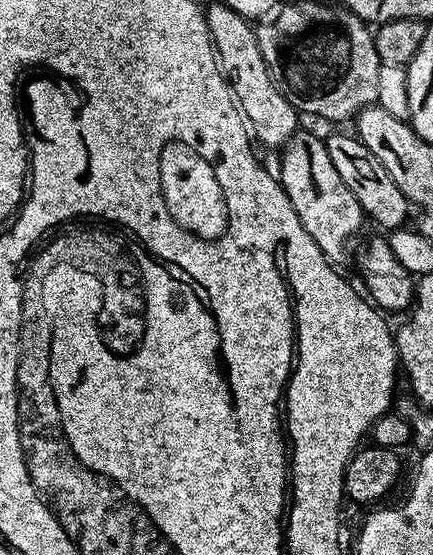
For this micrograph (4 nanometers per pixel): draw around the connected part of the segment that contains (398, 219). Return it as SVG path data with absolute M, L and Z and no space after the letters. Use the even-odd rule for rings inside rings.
M326 135L324 144L336 173L340 175L347 189L355 194L359 206L362 207L364 215L370 221L373 219L379 227L385 228L381 230L399 228L408 221L405 219L409 216L411 205L403 194L403 190L399 190L399 186L395 186L395 178L391 178L391 174L387 174L387 170L383 170L379 158L375 158L375 154L371 154L371 150L367 150L367 146L363 146L363 142L358 140L356 135Z

